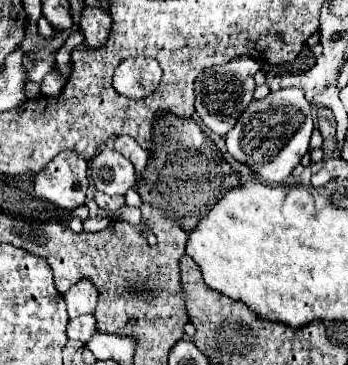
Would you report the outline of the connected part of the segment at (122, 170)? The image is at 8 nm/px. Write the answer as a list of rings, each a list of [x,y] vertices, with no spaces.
[[[103,149],[91,161],[91,177],[95,181],[97,191],[107,195],[125,195],[129,187],[135,183],[133,163],[125,159],[121,153]]]

